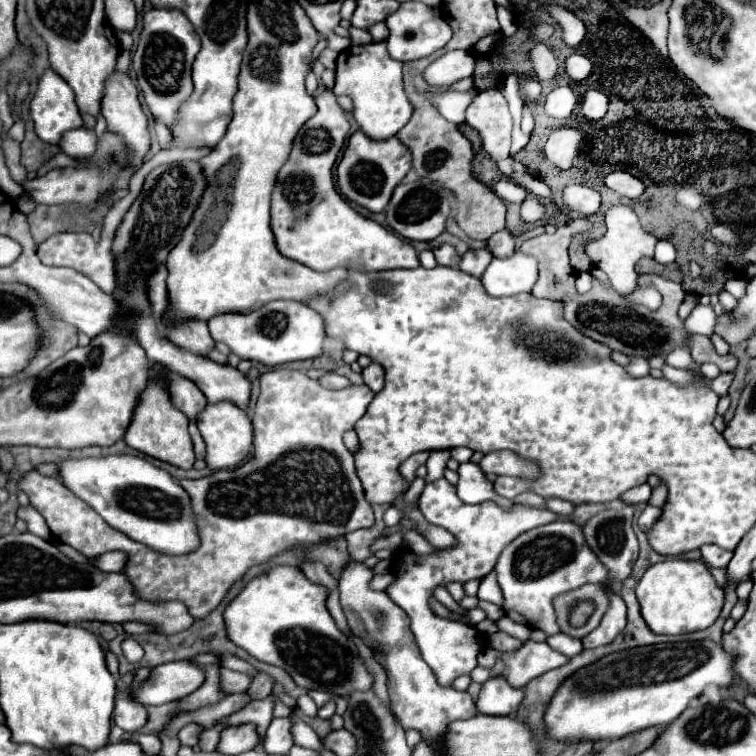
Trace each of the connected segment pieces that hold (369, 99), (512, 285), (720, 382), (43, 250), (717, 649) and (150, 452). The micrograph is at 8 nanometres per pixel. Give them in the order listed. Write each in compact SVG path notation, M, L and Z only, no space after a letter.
M373 42L367 46L349 46L337 58L337 82L333 92L345 94L353 100L353 118L359 128L373 140L385 140L395 136L411 118L413 106L403 92L401 62L393 60L385 48L385 42Z
M519 250L511 258L493 258L481 276L481 284L489 296L515 296L531 292L537 280L537 260L521 254Z
M725 372L725 374L719 374L715 380L709 380L707 384L709 384L719 396L723 396L723 394L727 394L731 382L733 382L733 372Z
M59 232L49 236L45 242L37 246L37 256L47 266L69 266L87 278L95 280L95 284L111 294L115 288L115 272L113 272L113 256L111 256L111 244L95 244L91 234L73 234L73 232Z
M711 640L653 644L613 652L579 668L559 684L545 706L545 728L549 738L563 744L579 740L611 742L645 728L663 728L671 724L705 686L731 686L733 676L731 654Z
M151 362L147 374L149 374L149 378L147 378L147 384L133 410L133 420L125 432L125 442L131 448L135 448L147 456L153 456L153 458L169 462L177 468L189 470L189 468L193 468L193 462L195 462L193 442L191 442L191 436L187 430L189 420L177 406L173 406L173 402L169 398L167 380L161 380L161 376L167 374L167 368L163 364Z

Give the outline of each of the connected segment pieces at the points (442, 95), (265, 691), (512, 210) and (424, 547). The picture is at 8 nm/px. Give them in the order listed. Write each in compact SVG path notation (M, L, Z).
M433 92L429 94L429 100L435 104L439 114L443 114L445 120L453 124L461 124L465 120L465 110L471 104L473 94L471 92Z
M261 672L261 674L257 674L257 676L253 678L249 696L251 696L253 700L263 700L263 698L267 698L267 696L271 694L271 688L273 688L273 678Z
M509 204L507 206L507 230L513 236L519 236L519 234L525 232L523 228L525 228L525 222L519 216L519 204Z
M404 530L403 537L409 543L412 551L416 554L430 554L433 552L433 550L435 550L435 547L429 544L429 542L427 542L427 540L425 540L425 538L423 538L423 536L420 535L417 531Z

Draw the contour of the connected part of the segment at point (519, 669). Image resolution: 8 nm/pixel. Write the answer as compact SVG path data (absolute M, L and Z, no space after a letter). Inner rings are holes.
M525 640L521 648L509 652L497 652L493 648L485 648L485 652L481 652L479 656L479 666L493 668L497 660L503 660L503 664L507 666L503 676L513 688L523 688L535 676L541 676L569 662L567 656L555 652L549 644L533 640Z

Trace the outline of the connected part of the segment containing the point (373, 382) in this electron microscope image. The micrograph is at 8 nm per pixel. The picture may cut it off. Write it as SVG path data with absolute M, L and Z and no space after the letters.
M371 362L367 368L363 368L363 372L361 372L361 376L363 376L363 380L365 380L365 384L377 394L379 390L383 390L383 382L385 382L385 370L383 370L383 366L381 364L377 364L377 362Z

